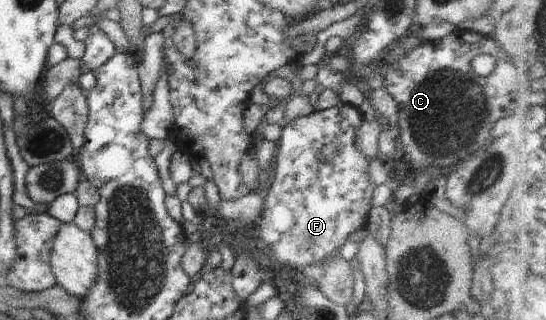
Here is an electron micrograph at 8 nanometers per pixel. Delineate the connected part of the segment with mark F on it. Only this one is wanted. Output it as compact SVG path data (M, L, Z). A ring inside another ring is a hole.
M339 99L332 108L281 122L282 134L276 152L275 179L264 199L262 214L258 219L261 227L256 242L269 245L274 271L284 268L289 271L290 277L290 271L297 269L301 272L304 267L313 263L320 265L324 259L339 253L339 248L349 240L352 233L365 227L369 210L373 207L371 197L376 185L369 183L366 176L372 157L361 153L356 145L355 132L363 121L358 108ZM323 152L330 153L329 163L319 159Z

